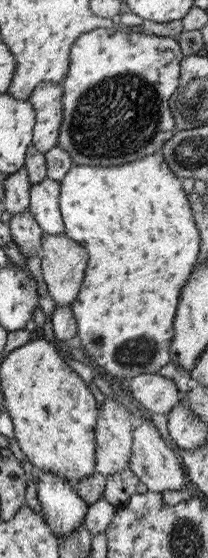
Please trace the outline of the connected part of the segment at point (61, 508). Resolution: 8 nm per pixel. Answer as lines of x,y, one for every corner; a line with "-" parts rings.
52,473
37,474
37,499
42,507
39,514
56,539
72,536
70,531
84,521
88,505
64,479

